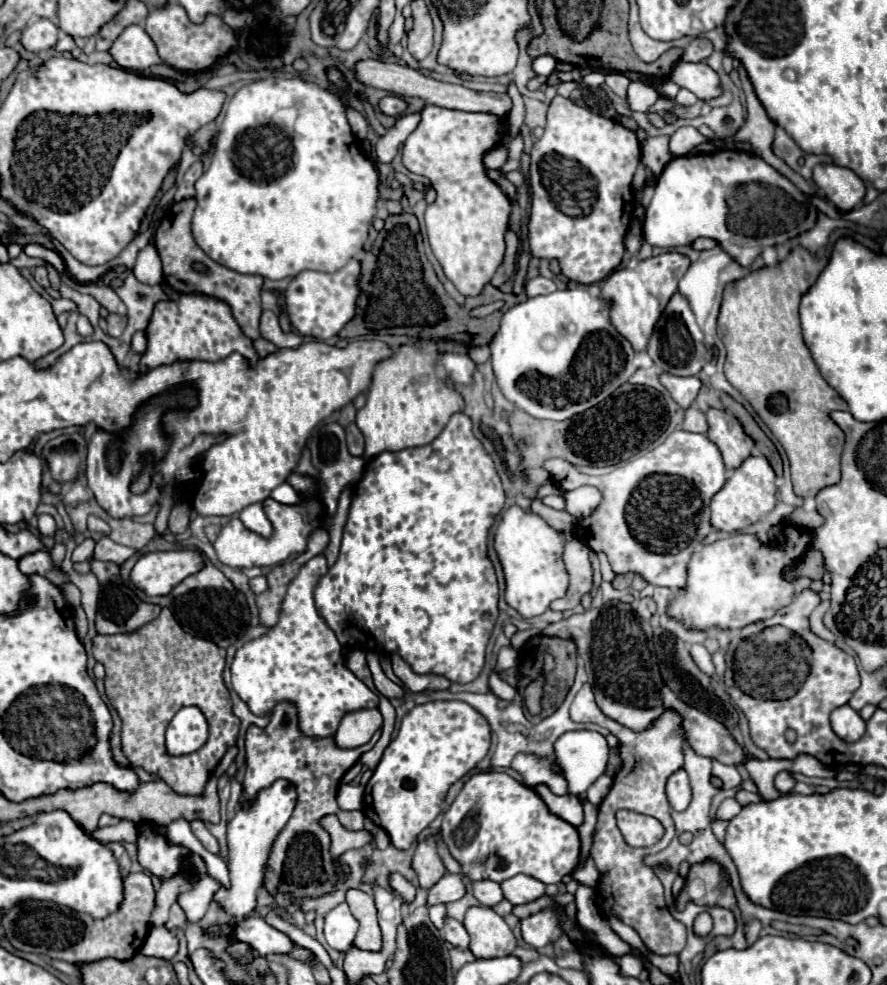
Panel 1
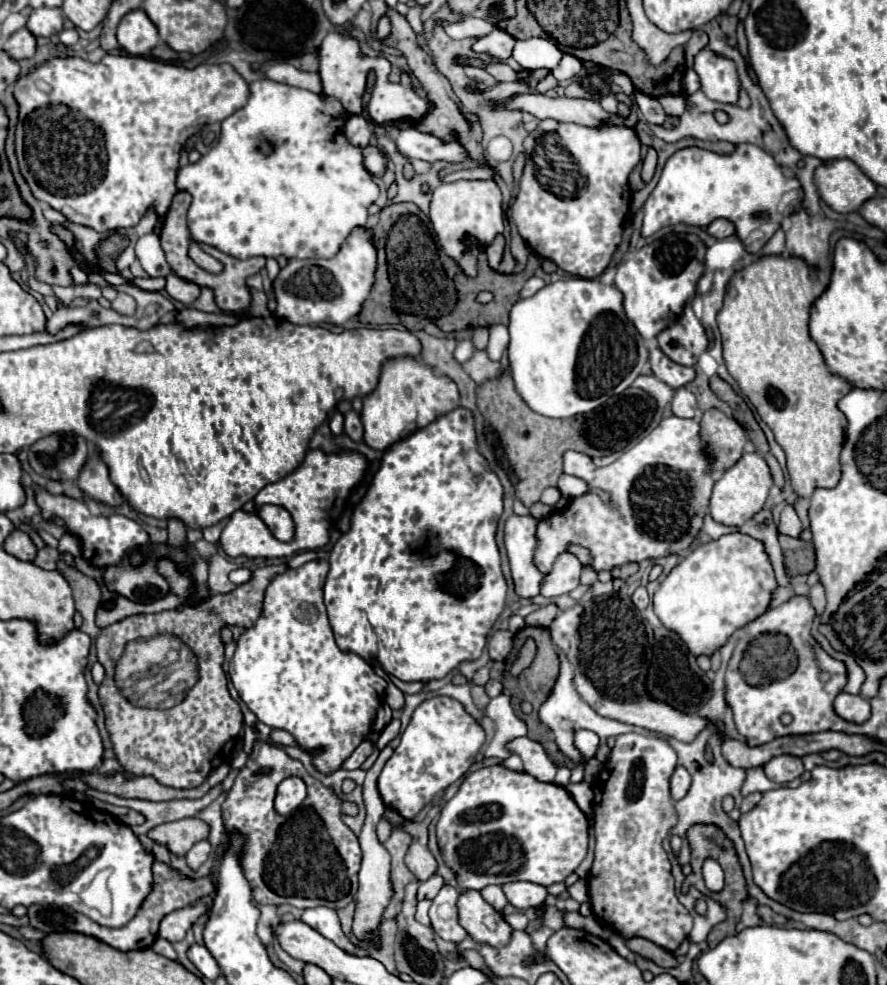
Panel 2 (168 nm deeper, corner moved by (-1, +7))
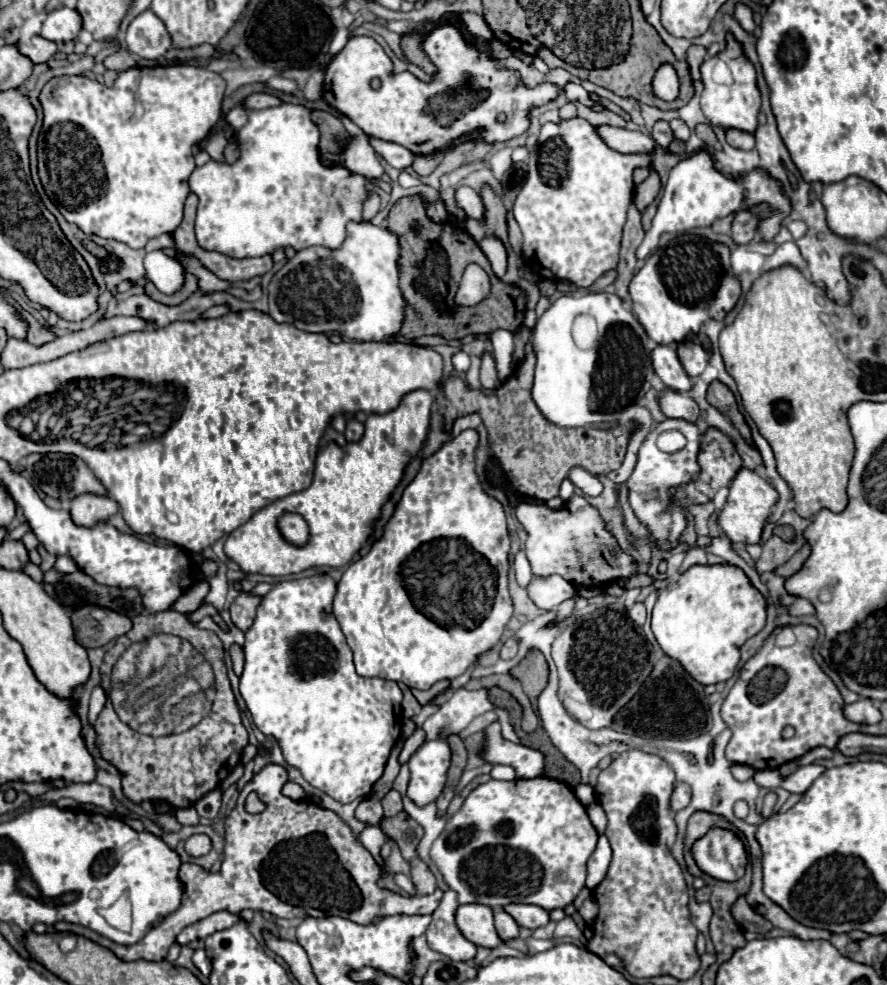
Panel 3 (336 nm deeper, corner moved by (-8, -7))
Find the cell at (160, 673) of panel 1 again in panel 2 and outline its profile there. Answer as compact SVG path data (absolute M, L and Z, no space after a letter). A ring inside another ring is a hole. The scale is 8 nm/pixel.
M283 562L269 564L255 570L253 578L247 584L237 586L233 594L211 596L209 602L201 602L195 608L185 606L183 610L129 616L99 632L95 648L97 658L105 668L105 680L99 686L99 698L105 708L105 724L113 742L113 750L127 772L135 776L155 776L161 784L171 788L197 788L205 782L213 768L227 762L241 732L243 714L227 690L227 676L223 672L223 642L219 630L225 625L242 628L253 626L261 616L267 586L285 570L289 570L289 566ZM159 634L177 636L199 656L199 680L173 708L139 708L119 692L115 684L115 666L129 642Z

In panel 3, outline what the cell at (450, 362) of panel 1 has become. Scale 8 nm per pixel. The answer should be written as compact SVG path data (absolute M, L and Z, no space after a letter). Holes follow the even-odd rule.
M456 352L454 356L452 356L452 366L454 366L454 370L456 372L466 372L468 370L468 366L470 366L470 356L466 354L466 352Z

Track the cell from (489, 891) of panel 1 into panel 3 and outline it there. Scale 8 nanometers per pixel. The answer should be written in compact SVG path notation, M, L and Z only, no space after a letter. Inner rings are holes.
M496 908L494 918L496 918L498 936L502 938L502 942L510 942L510 940L518 938L518 924L516 924L516 920L512 916L508 916L502 908Z

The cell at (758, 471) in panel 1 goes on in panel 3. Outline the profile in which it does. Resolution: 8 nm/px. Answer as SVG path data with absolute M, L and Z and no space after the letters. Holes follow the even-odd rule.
M742 468L736 474L736 478L730 482L730 494L728 494L728 500L726 500L720 516L718 516L718 524L720 524L722 532L734 544L758 544L760 536L762 536L762 528L770 514L770 508L776 504L776 500L778 500L778 494L768 480L764 480L754 470Z

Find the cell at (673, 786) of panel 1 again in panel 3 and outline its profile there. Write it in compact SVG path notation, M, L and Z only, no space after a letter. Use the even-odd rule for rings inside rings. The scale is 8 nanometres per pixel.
M676 784L674 792L672 792L672 798L670 798L670 808L674 812L682 810L688 806L688 800L690 800L690 788L688 784Z

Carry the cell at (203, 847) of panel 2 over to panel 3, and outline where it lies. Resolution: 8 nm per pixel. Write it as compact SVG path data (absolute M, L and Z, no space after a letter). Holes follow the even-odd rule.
M216 788L216 790L208 792L206 796L202 796L194 804L194 808L196 808L198 816L202 816L202 818L214 818L218 814L218 810L220 810L220 802L222 802L222 790Z

